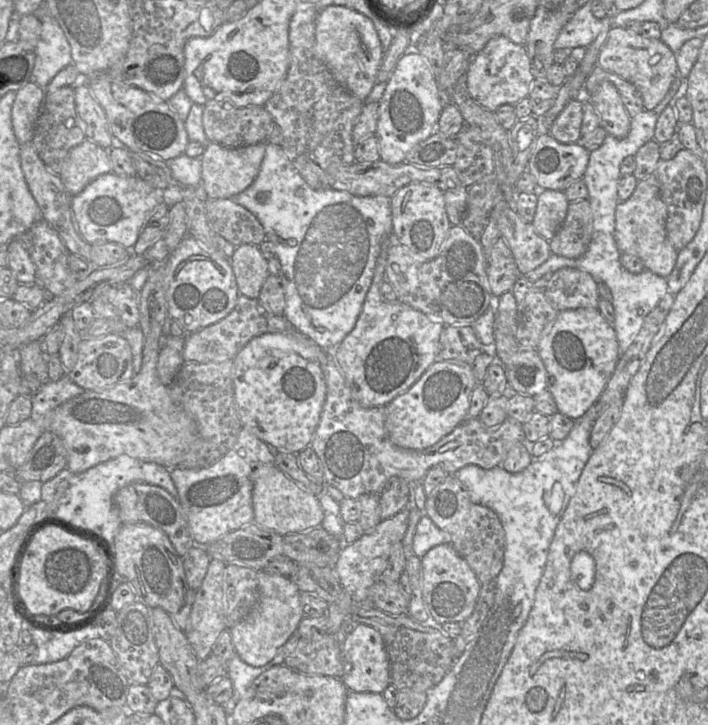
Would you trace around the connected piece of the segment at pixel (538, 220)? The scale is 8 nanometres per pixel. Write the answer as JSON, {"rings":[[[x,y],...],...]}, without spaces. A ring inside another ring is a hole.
{"rings":[[[540,189],[537,196],[538,203],[532,224],[541,237],[551,241],[566,218],[570,202],[564,191]]]}

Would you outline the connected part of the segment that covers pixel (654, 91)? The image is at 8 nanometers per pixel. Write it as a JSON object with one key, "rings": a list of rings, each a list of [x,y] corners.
{"rings":[[[611,27],[595,66],[631,83],[640,93],[643,107],[647,111],[654,109],[664,99],[678,77],[676,54],[665,43],[660,39],[631,33],[623,27]]]}

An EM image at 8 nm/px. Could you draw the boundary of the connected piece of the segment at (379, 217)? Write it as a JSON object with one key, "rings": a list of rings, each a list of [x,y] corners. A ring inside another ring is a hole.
{"rings":[[[266,143],[265,154],[260,166],[258,175],[254,182],[243,192],[232,197],[233,201],[248,209],[253,213],[266,233],[266,240],[273,243],[276,258],[281,264],[281,277],[285,282],[285,308],[283,316],[290,323],[291,327],[307,336],[314,343],[325,351],[331,351],[334,356],[334,349],[346,337],[346,335],[354,328],[356,321],[361,313],[367,292],[372,284],[376,261],[382,249],[383,242],[392,235],[392,214],[390,208],[390,198],[382,195],[375,196],[356,196],[347,191],[339,191],[332,188],[315,190],[309,187],[298,171],[290,163],[279,145]],[[303,190],[302,196],[297,196],[296,191]],[[259,193],[265,193],[267,200],[260,203],[257,200]]]}

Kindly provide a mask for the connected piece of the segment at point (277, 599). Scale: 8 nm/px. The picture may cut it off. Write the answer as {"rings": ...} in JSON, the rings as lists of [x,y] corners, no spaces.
{"rings":[[[266,571],[257,572],[258,601],[250,613],[229,629],[236,654],[248,665],[261,667],[270,662],[297,630],[303,618],[300,590],[289,579]]]}

